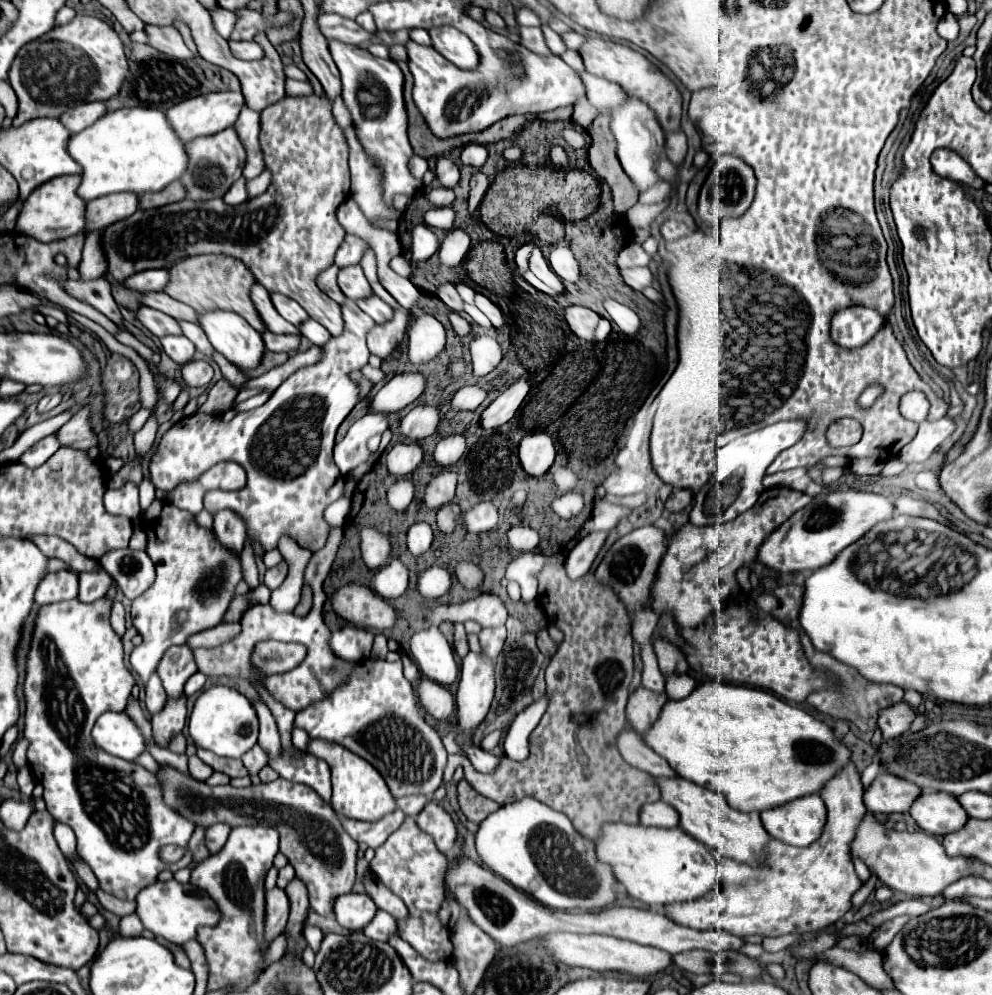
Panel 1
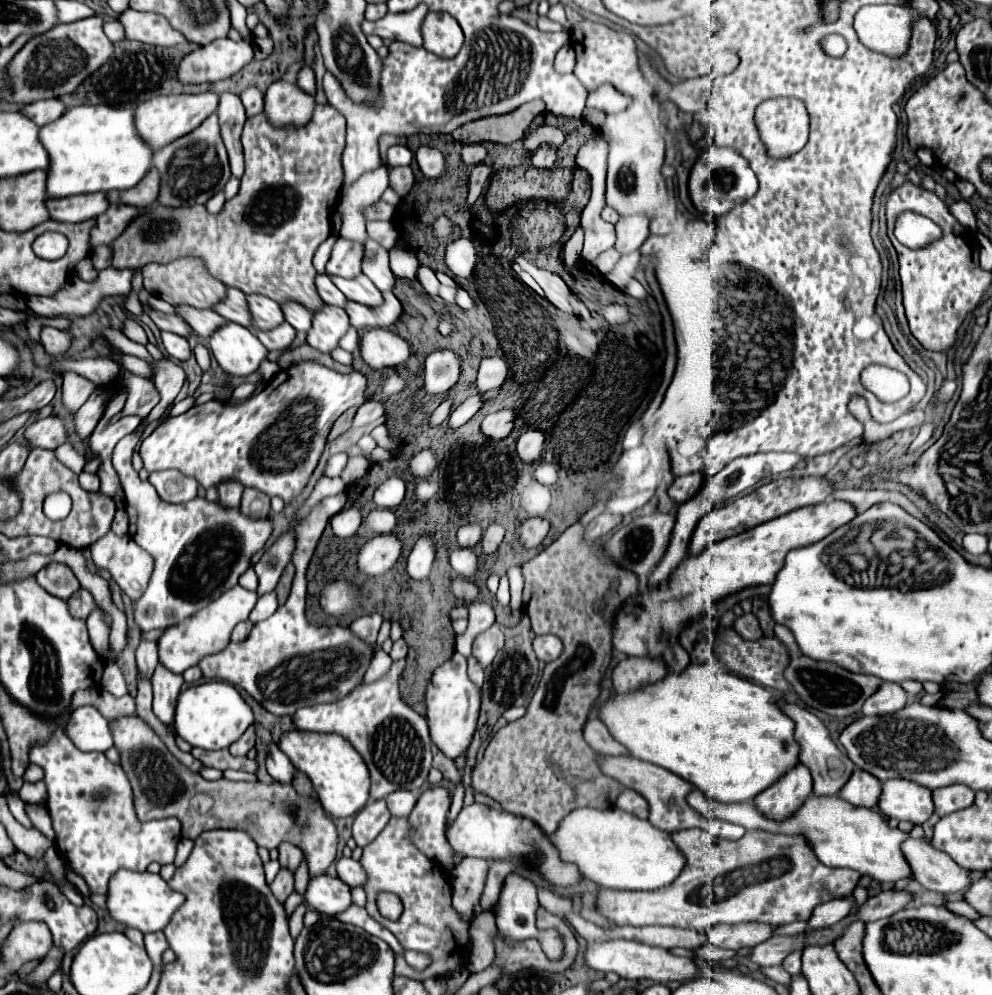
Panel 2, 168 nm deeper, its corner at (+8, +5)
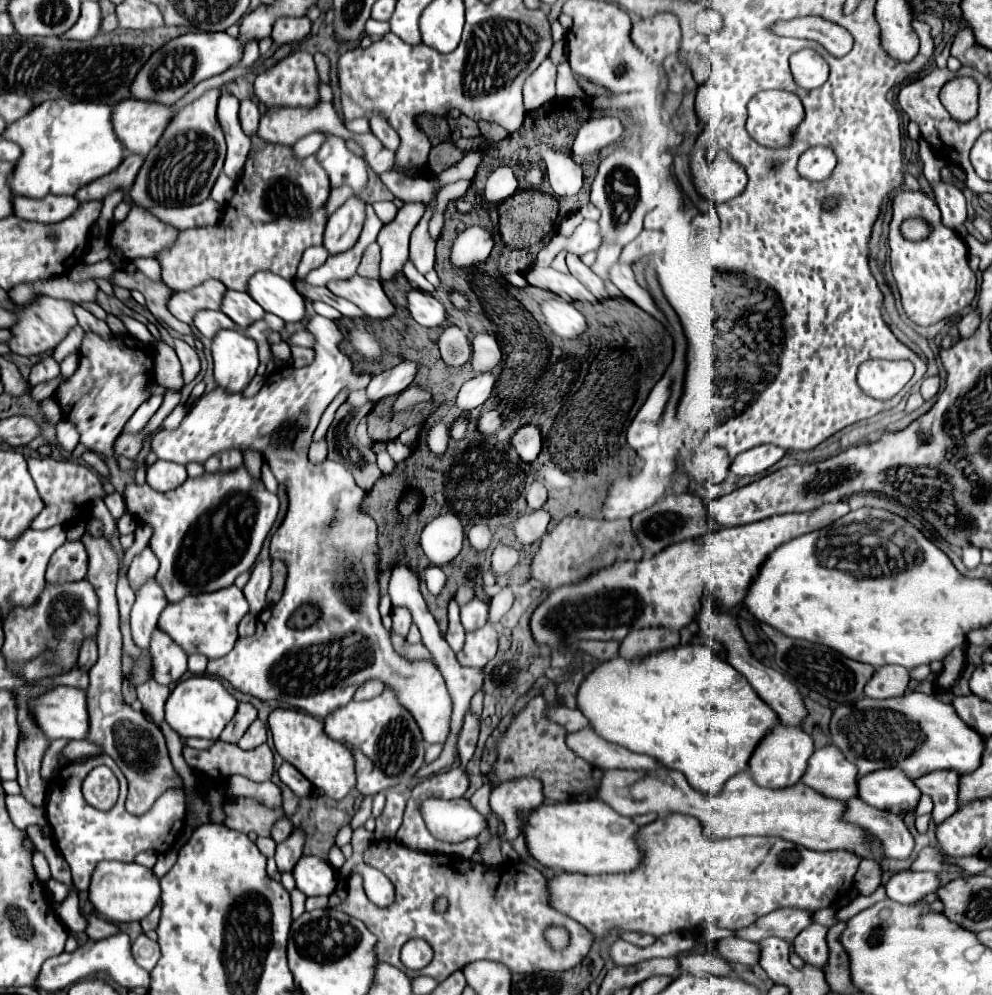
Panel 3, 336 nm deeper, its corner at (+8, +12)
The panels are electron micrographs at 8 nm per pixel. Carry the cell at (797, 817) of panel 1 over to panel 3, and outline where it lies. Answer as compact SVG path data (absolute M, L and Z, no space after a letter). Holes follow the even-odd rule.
M778 725L774 733L758 745L758 751L754 751L754 759L750 761L750 775L754 783L760 787L768 787L768 789L792 787L794 783L802 781L812 753L814 753L814 741L810 735L806 735L800 727Z

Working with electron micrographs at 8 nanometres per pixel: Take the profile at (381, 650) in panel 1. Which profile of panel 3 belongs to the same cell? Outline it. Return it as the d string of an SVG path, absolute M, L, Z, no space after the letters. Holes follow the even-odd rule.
M368 679L366 683L362 683L360 687L358 687L358 691L356 691L356 699L372 699L372 697L376 697L376 695L380 695L382 693L382 689L384 689L384 685L382 685L382 681L380 679Z

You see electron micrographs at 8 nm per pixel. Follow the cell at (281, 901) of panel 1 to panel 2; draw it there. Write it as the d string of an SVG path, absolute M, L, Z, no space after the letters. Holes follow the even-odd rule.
M280 868L278 876L270 884L270 890L274 890L274 894L280 902L284 902L288 898L288 894L294 890L294 872L290 872L286 868Z

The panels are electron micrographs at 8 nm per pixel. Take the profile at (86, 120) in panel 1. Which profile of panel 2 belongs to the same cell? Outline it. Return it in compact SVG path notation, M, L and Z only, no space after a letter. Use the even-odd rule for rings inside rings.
M58 100L32 102L32 106L22 106L20 108L20 112L26 114L26 118L30 118L38 126L44 126L44 124L60 118L64 110L66 110L66 106L62 102L58 102Z

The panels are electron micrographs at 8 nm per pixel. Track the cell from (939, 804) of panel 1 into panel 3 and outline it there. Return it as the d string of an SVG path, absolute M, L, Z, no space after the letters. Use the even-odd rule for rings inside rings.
M896 767L886 771L874 771L858 781L858 797L862 797L864 803L890 811L894 815L916 809L920 795L922 793L914 785L914 781Z

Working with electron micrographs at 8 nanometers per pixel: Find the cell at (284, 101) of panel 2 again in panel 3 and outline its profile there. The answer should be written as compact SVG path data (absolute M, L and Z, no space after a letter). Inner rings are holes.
M318 101L310 109L302 109L302 107L264 109L258 127L258 135L262 139L272 143L286 143L286 145L292 145L314 131L328 131L344 139L354 137L354 133L348 133L346 127L342 125L332 103L326 101Z

